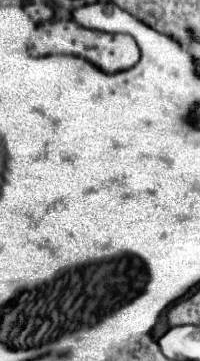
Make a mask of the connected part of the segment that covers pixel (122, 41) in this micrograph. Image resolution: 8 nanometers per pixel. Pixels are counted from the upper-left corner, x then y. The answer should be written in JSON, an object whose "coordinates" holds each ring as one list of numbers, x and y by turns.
{"coordinates":[[50,20,40,24,42,32,34,32,34,36,30,38,30,54,32,56,48,56,48,54,72,54,72,56,80,56,88,62,92,62,94,66,100,66,100,70,114,74,114,72,122,72,132,68,132,64,136,64,140,60,140,50,134,42,132,36,128,34,108,34,108,32,98,32,98,30,88,30,78,26,72,20]]}

